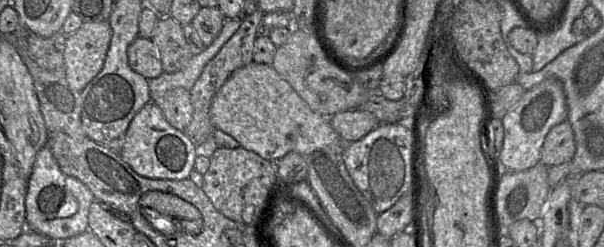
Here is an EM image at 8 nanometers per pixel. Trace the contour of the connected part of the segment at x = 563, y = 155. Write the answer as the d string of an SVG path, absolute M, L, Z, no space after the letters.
M565 120L552 127L545 137L540 162L551 167L569 162L575 155L574 133L571 124Z

